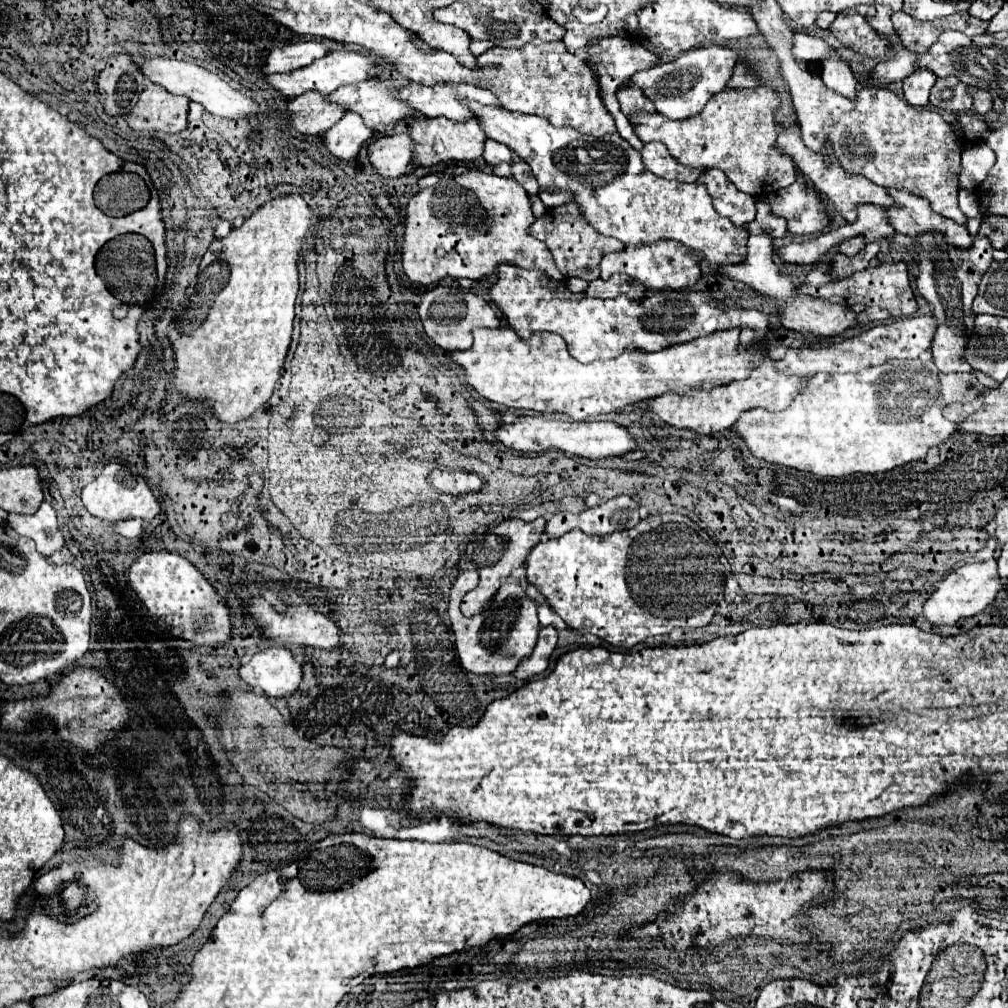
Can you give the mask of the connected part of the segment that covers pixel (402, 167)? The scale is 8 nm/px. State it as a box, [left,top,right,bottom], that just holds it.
[368,133,412,177]

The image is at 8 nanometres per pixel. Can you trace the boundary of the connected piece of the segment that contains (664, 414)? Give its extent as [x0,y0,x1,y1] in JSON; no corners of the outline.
[646,359,800,435]

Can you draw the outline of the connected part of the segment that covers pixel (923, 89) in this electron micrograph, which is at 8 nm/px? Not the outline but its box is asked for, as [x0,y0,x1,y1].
[904,69,936,107]

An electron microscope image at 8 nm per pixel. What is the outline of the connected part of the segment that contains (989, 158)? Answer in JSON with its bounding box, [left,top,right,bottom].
[960,143,996,189]

